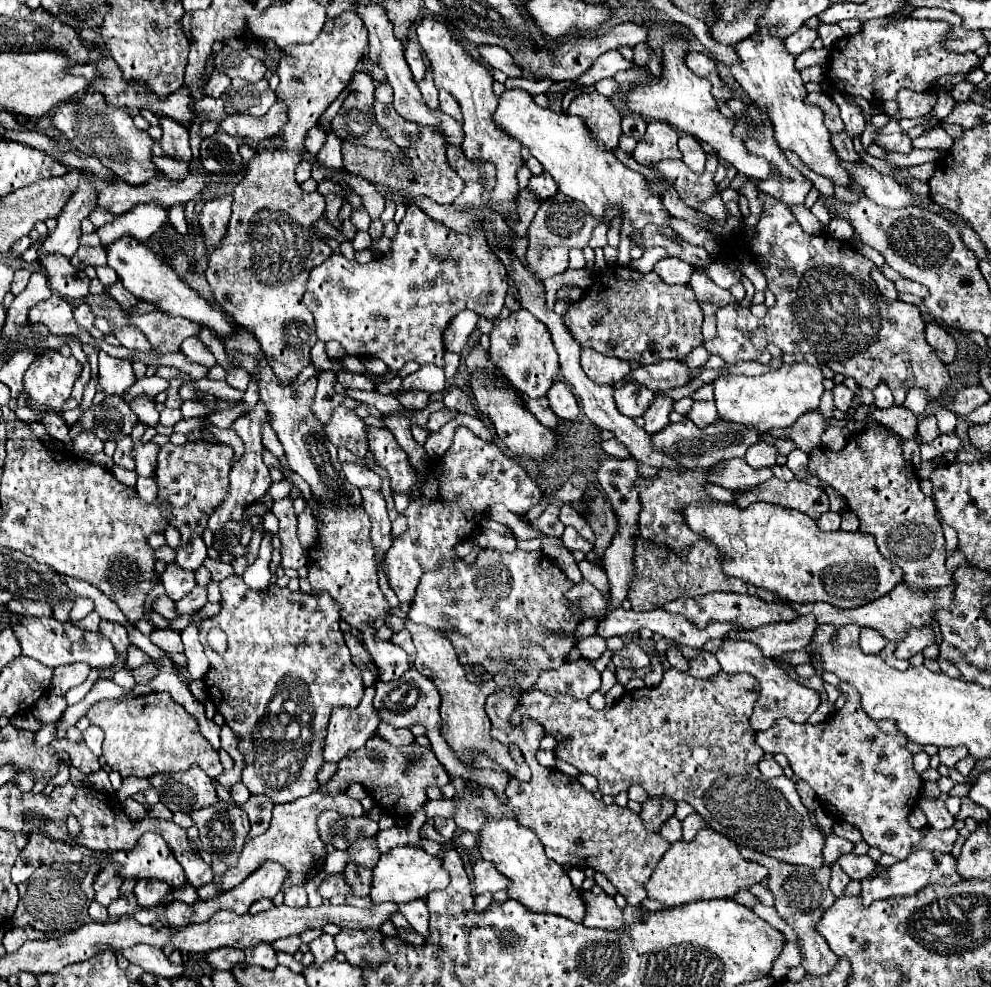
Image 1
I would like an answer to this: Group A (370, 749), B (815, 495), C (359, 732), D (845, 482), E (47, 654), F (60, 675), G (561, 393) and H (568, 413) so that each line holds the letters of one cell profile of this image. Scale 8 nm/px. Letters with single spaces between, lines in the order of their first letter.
A
B
C
D
E
F
G H

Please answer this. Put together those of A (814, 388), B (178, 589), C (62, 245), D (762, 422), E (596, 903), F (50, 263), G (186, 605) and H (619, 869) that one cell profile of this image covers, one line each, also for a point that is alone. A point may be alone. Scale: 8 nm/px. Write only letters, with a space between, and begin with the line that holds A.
A D
B
C
E
F
G
H

